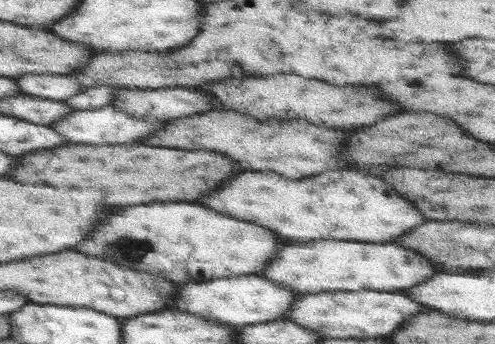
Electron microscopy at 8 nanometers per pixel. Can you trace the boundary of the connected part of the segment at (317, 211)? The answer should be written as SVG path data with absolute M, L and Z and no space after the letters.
M274 171L244 173L244 177L230 181L228 189L220 189L220 193L214 193L200 203L220 209L222 213L232 213L234 217L244 217L244 221L260 221L260 225L276 229L286 241L312 241L326 237L392 241L426 221L424 215L388 183L356 171L322 173L300 181L288 181Z

